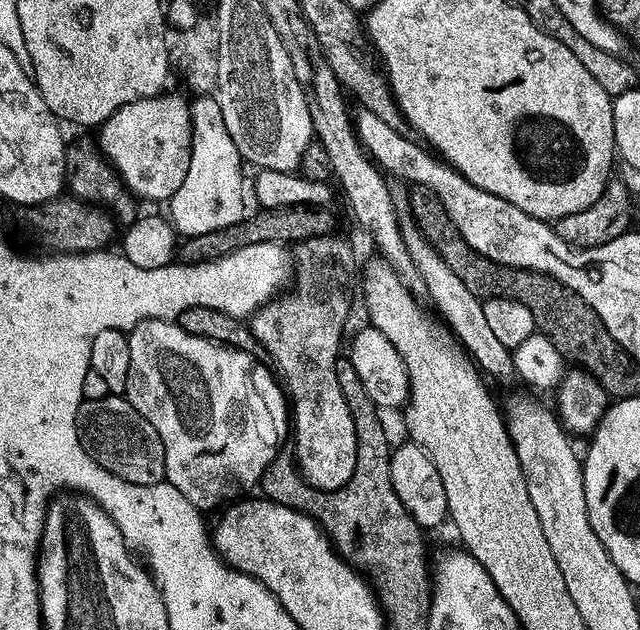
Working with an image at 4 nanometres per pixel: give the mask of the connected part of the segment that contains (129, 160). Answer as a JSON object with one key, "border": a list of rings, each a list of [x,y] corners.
{"border":[[[145,97],[128,103],[103,121],[96,140],[103,157],[114,167],[135,198],[169,202],[188,174],[191,102],[182,97]]]}

